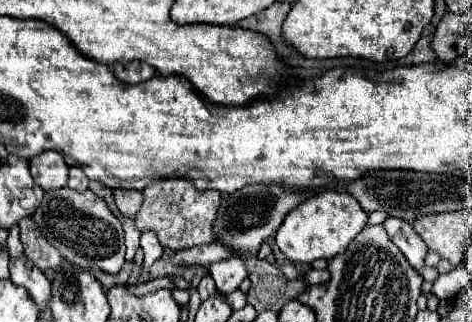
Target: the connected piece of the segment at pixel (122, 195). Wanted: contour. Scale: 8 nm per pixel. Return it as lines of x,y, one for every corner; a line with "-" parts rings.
113,189
113,195
115,195
115,203
117,203
119,211
125,217
135,217
135,213
139,211
139,207
143,203
141,191
135,191
135,189

